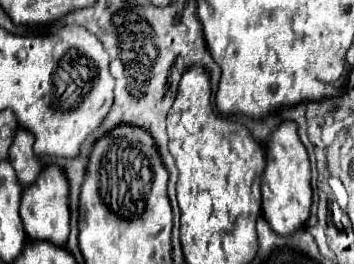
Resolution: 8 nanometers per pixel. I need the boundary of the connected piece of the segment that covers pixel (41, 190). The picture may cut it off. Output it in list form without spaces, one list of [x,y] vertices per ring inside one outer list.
[[[47,166],[41,170],[39,178],[27,186],[21,194],[21,218],[23,226],[29,238],[39,238],[47,242],[55,242],[57,246],[63,246],[69,236],[69,202],[67,202],[69,186],[63,170],[59,166]]]

